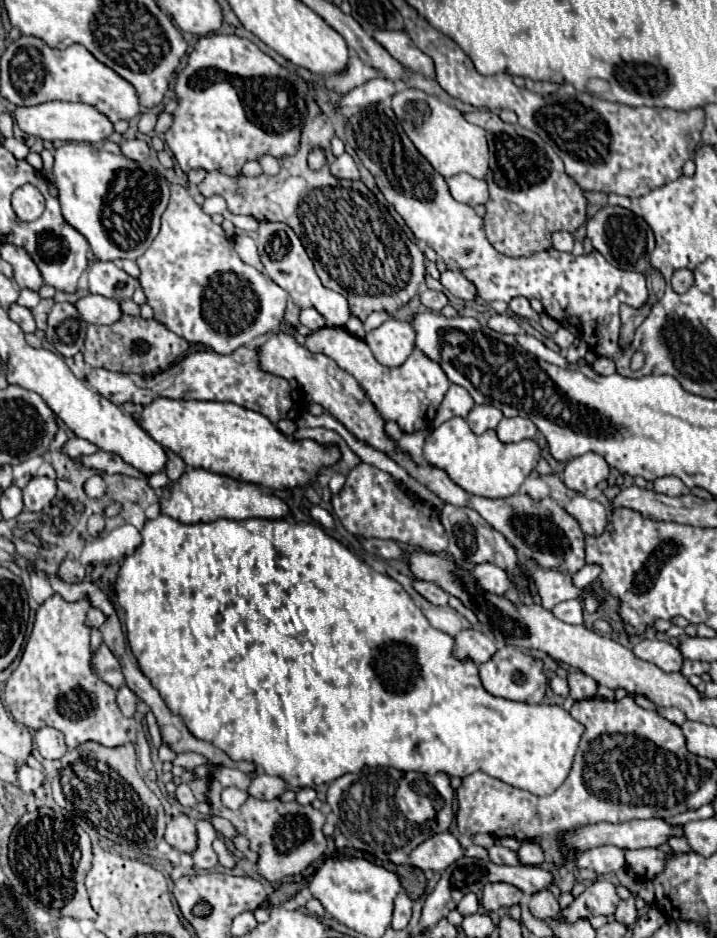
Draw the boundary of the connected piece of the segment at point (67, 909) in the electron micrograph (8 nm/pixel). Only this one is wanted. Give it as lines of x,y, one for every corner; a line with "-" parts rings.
39,806
37,810
23,814
11,832
9,864
37,906
43,906
57,916
97,920
97,912
91,908
85,890
85,876
91,870
91,840
87,832
65,818
65,814
51,806

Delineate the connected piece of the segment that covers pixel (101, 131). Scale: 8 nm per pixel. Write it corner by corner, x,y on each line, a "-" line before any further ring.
45,102
41,106
21,106
15,108
15,120
19,128
27,134
39,136
43,140
63,140
63,142
89,142
97,144
109,138
113,130
113,122
99,112
95,106
85,104
85,102

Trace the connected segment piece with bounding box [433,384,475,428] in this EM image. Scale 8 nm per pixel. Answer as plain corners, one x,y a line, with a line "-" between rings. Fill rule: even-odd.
451,384
445,398
443,398
443,402
441,402
441,406
439,406
439,410
437,410
437,416
433,420
433,428
441,426
443,422
447,422
453,416
465,418
473,406
475,406
475,402
463,386

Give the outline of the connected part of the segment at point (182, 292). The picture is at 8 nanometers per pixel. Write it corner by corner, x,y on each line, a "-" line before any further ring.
171,186
171,200
161,216
161,230
147,252
137,258
137,266
141,270
139,284
147,296
147,304
155,312
155,320
193,344
205,344
219,354
229,354
267,332
277,332
283,324
285,290
237,256
223,228
213,224
211,216
203,212
183,186

